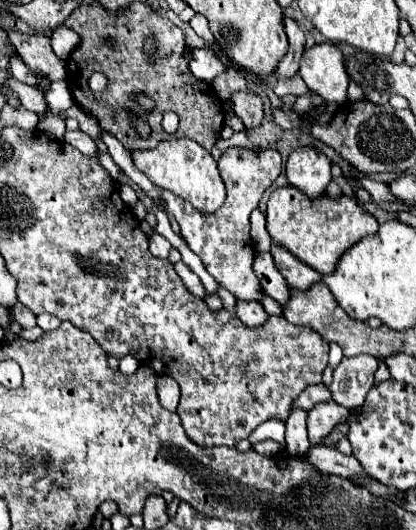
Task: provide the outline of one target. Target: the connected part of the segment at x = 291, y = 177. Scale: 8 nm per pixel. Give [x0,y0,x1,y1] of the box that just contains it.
[286,149,332,199]

